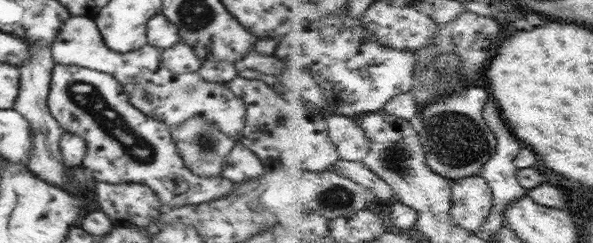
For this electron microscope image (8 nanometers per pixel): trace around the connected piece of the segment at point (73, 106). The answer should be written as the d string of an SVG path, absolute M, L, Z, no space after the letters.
M55 64L47 106L64 132L82 137L86 146L82 166L100 182L134 182L150 186L158 195L163 209L199 205L236 189L230 180L222 176L204 178L186 167L170 127L132 106L122 84L111 74L76 65Z

